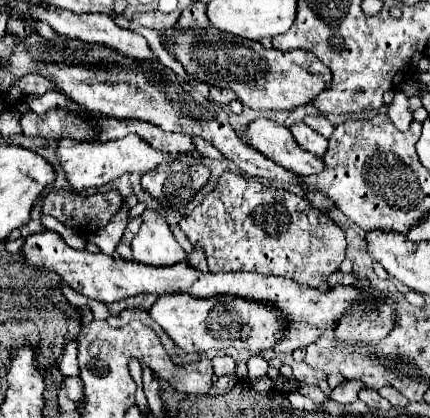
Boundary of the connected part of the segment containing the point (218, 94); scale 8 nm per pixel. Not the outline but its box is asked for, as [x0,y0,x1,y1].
[210,86,238,104]

